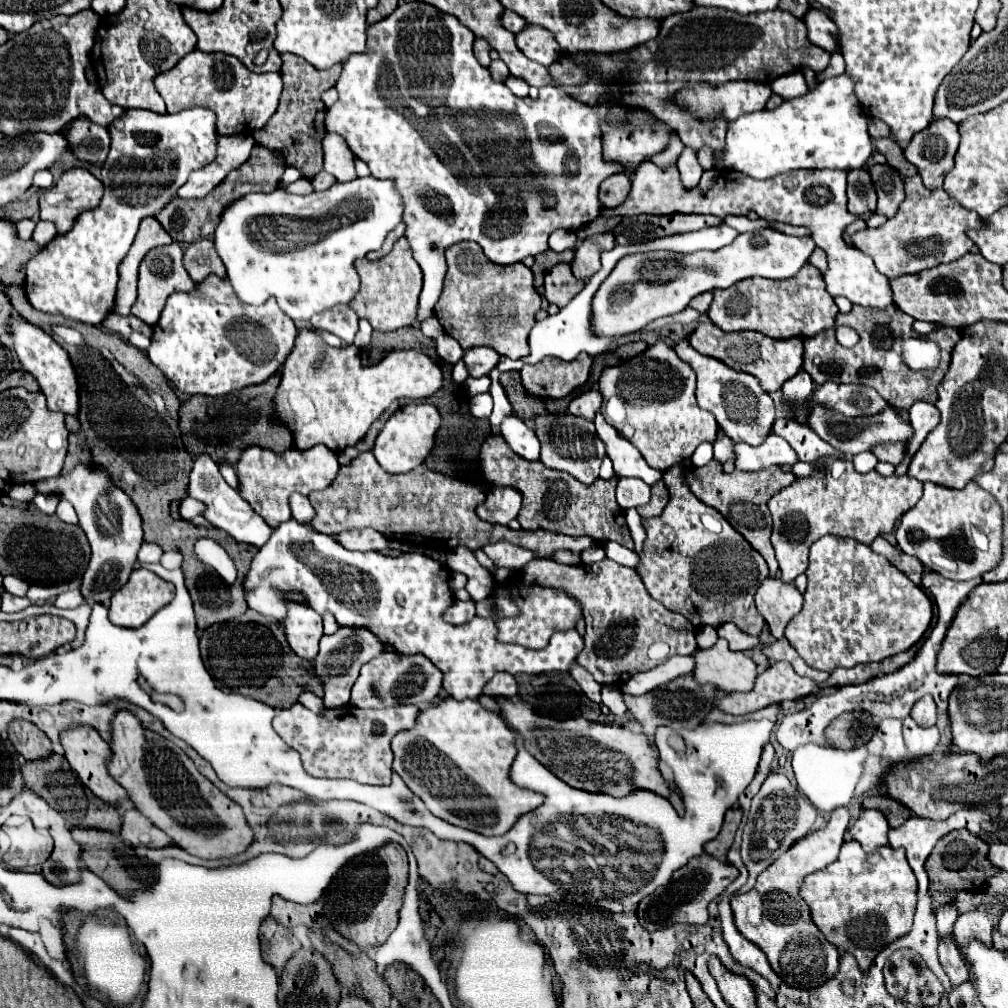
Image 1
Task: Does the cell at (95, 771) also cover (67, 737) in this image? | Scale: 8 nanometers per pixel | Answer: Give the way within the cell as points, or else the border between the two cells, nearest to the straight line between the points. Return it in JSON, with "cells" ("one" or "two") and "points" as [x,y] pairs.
{"cells":"one","points":[[89,765]]}

